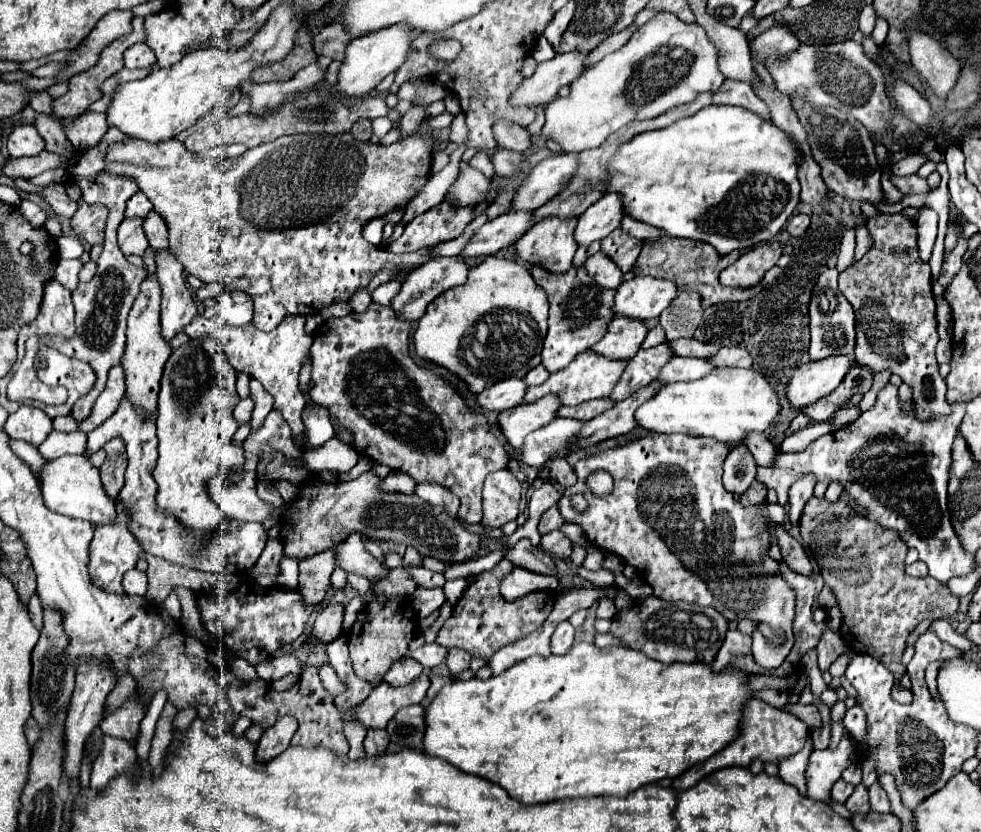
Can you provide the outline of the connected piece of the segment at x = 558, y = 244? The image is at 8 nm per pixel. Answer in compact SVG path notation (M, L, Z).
M549 217L533 225L517 243L517 255L527 265L539 265L549 273L563 273L571 269L571 259L577 251L573 229L577 219Z

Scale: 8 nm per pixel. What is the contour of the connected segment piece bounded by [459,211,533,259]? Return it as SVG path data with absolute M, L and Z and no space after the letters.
M509 211L493 221L487 221L479 227L469 243L463 247L459 257L479 257L479 255L495 255L499 249L513 245L529 227L533 225L531 211Z

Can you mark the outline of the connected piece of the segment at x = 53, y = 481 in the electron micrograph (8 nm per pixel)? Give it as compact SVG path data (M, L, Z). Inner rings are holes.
M63 455L53 461L47 461L43 465L43 471L39 473L41 483L41 495L47 503L49 511L55 511L59 515L77 517L83 521L89 521L93 525L113 523L115 521L115 503L109 501L105 495L105 489L101 485L99 469L89 463L87 457L79 455Z

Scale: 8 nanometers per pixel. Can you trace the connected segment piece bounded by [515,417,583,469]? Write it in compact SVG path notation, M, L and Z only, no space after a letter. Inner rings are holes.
M555 417L547 427L527 435L523 447L515 451L515 457L519 461L539 469L545 465L547 459L557 455L557 451L569 447L571 437L575 435L575 431L581 429L581 425L583 423L575 421L575 419Z

